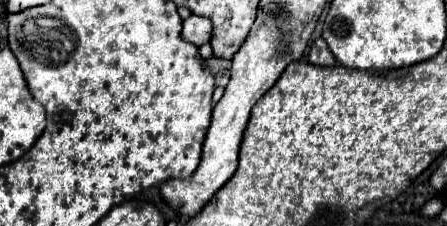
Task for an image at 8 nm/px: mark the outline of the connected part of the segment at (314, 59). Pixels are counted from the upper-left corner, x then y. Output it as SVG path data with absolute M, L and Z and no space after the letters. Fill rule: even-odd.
M317 38L309 50L307 60L315 66L333 66L335 64L335 56L331 54L327 42L323 38Z

